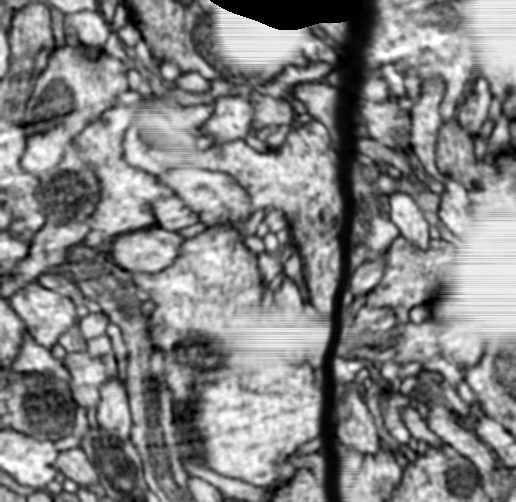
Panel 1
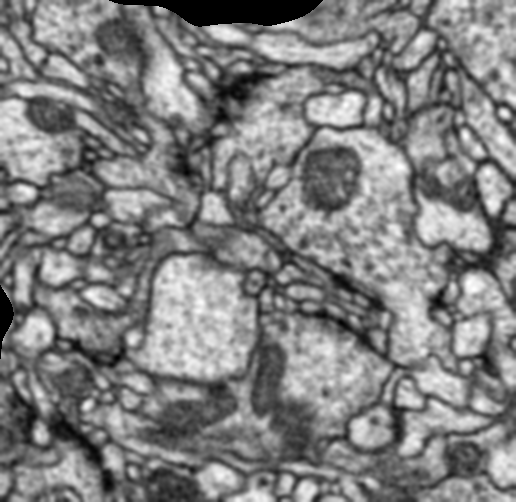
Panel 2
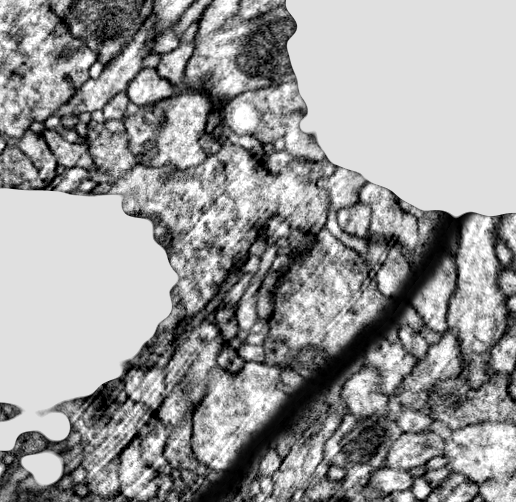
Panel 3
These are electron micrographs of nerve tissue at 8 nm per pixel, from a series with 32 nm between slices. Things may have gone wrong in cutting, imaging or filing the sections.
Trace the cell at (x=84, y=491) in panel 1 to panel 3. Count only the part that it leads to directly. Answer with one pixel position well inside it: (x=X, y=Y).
(x=387, y=480)

